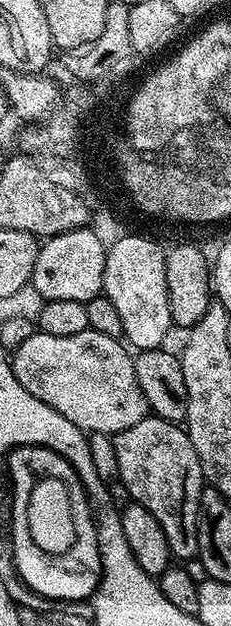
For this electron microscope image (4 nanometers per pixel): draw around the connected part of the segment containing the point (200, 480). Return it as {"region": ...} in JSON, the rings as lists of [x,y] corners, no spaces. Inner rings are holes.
{"region":[[[149,416],[138,420],[138,424],[115,434],[112,443],[114,453],[118,455],[120,473],[118,480],[126,484],[126,492],[130,492],[132,500],[142,504],[142,508],[146,508],[146,512],[150,512],[154,515],[154,520],[162,524],[162,532],[166,532],[166,544],[170,544],[173,559],[185,560],[197,557],[200,553],[200,545],[196,525],[200,523],[200,493],[205,490],[206,483],[198,453],[195,452],[185,427],[168,422],[164,418]]]}

